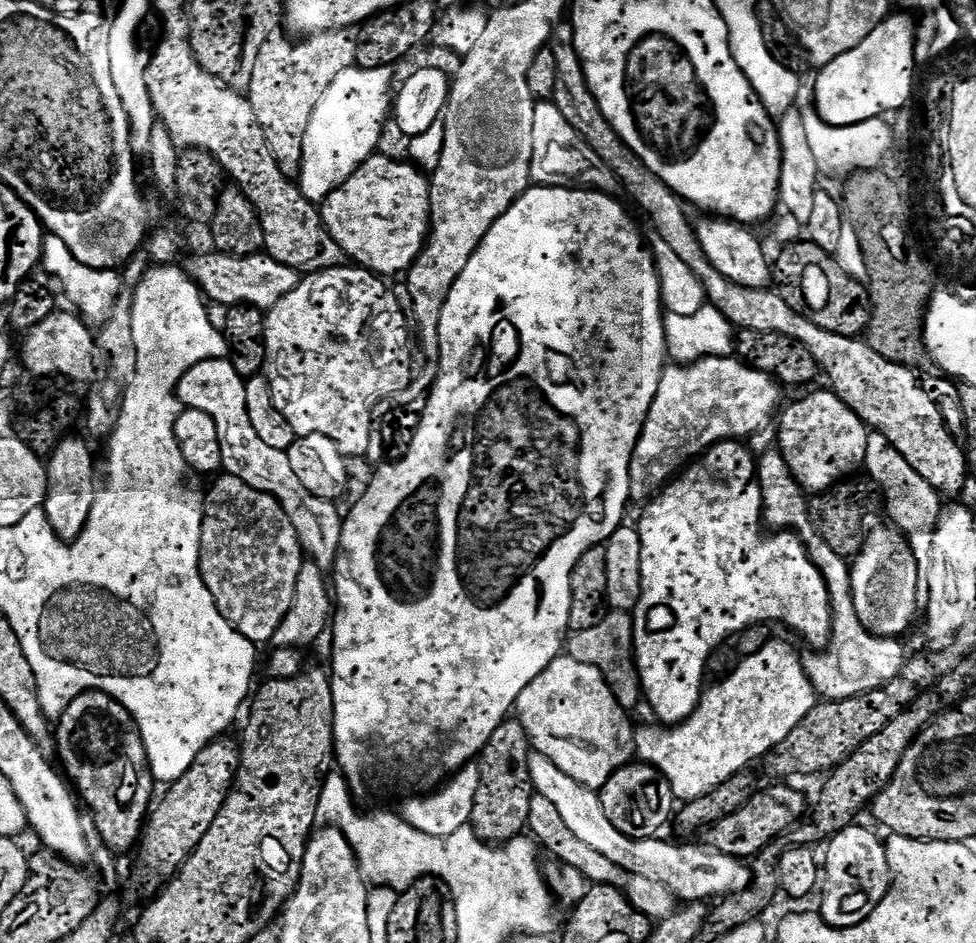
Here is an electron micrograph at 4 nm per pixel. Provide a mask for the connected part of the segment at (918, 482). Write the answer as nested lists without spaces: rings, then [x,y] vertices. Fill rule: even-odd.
[[[869,431],[868,441],[866,442],[866,458],[863,467],[868,468],[867,475],[870,477],[877,489],[888,499],[888,512],[892,515],[891,523],[899,528],[908,538],[908,545],[912,547],[912,553],[916,563],[927,566],[932,557],[932,536],[936,533],[940,522],[942,511],[941,493],[936,491],[898,450],[880,432]]]

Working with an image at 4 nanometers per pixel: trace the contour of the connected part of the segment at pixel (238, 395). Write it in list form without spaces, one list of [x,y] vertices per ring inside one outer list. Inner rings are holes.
[[[228,358],[198,362],[198,366],[191,368],[181,378],[176,395],[180,397],[181,405],[202,410],[210,414],[210,418],[214,418],[222,442],[223,471],[229,476],[242,478],[242,482],[273,496],[284,507],[285,514],[298,530],[300,545],[304,547],[305,553],[318,562],[321,568],[331,569],[336,557],[340,555],[344,516],[336,509],[339,507],[333,501],[318,498],[310,494],[306,486],[302,486],[298,474],[294,474],[294,466],[290,466],[287,452],[274,450],[274,446],[266,446],[266,442],[258,438],[258,430],[254,430],[250,422],[248,386],[235,363]]]

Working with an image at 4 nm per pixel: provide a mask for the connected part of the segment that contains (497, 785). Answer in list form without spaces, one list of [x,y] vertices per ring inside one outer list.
[[[518,719],[503,720],[498,730],[490,734],[490,742],[486,742],[478,757],[480,785],[478,798],[474,798],[470,825],[481,840],[500,846],[504,841],[513,840],[527,829],[530,802],[534,795],[528,760],[533,754],[534,749],[528,732]]]

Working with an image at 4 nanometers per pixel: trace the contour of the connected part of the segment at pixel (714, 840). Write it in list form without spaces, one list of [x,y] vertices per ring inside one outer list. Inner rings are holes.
[[[791,783],[773,784],[776,784],[773,788],[761,787],[755,792],[746,802],[746,806],[742,806],[742,810],[734,810],[734,814],[722,818],[722,822],[714,822],[710,825],[703,833],[703,843],[727,856],[754,858],[766,845],[781,839],[785,833],[801,823],[806,816],[803,794],[798,789],[791,788],[788,785]]]

